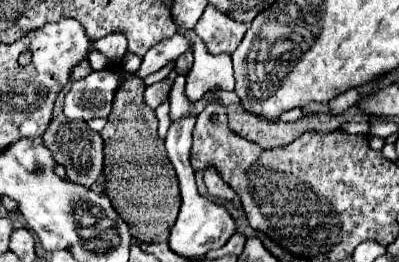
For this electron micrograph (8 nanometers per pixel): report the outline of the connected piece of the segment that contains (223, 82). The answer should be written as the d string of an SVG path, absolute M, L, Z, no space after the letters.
M178 30L184 38L192 38L194 46L194 66L186 76L186 96L194 102L200 100L210 88L225 91L234 90L231 54L213 55L194 30Z

